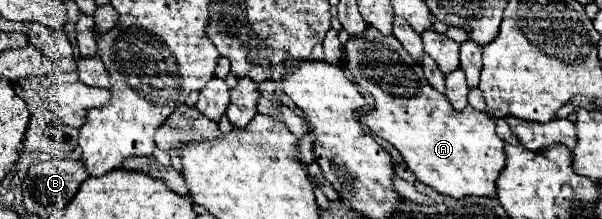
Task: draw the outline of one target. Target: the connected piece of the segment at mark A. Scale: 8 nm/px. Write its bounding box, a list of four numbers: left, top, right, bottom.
[344,24,506,198]

